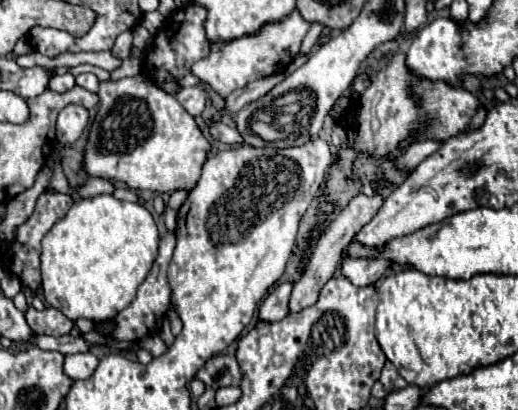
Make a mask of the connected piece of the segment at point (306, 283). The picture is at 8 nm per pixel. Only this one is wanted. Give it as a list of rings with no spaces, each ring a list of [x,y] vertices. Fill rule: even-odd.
[[[375,192],[373,196],[357,194],[357,196],[337,214],[337,218],[329,224],[329,228],[325,230],[325,234],[323,234],[321,240],[317,242],[317,246],[315,246],[315,250],[313,250],[313,256],[311,256],[311,260],[309,260],[303,276],[301,276],[299,282],[295,282],[295,286],[293,286],[291,300],[289,300],[289,310],[291,310],[291,312],[299,312],[299,310],[303,310],[303,308],[307,308],[307,306],[317,304],[319,290],[321,290],[323,284],[333,276],[333,272],[337,270],[337,266],[339,266],[341,260],[343,260],[341,254],[343,254],[345,248],[351,244],[351,240],[355,238],[357,230],[361,230],[361,226],[365,226],[365,224],[371,222],[371,218],[377,214],[377,210],[383,206],[383,202],[385,202],[385,198],[383,198],[379,192]]]

